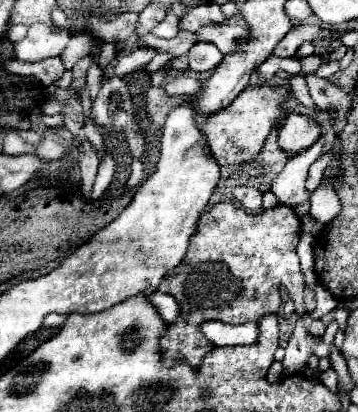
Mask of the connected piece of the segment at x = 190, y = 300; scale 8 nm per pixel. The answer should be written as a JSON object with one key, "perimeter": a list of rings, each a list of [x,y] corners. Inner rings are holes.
{"perimeter":[[[217,203],[211,211],[201,215],[185,261],[181,261],[181,265],[177,265],[177,269],[159,285],[159,291],[173,295],[181,307],[179,319],[167,327],[159,341],[165,365],[173,365],[173,361],[187,361],[191,367],[201,367],[205,353],[215,347],[201,333],[201,323],[259,323],[263,315],[279,311],[279,287],[287,287],[297,313],[303,315],[305,283],[299,269],[299,257],[295,253],[299,239],[297,229],[301,229],[301,219],[289,205],[277,205],[259,215],[249,215],[233,203]],[[239,229],[249,229],[241,243]]]}

